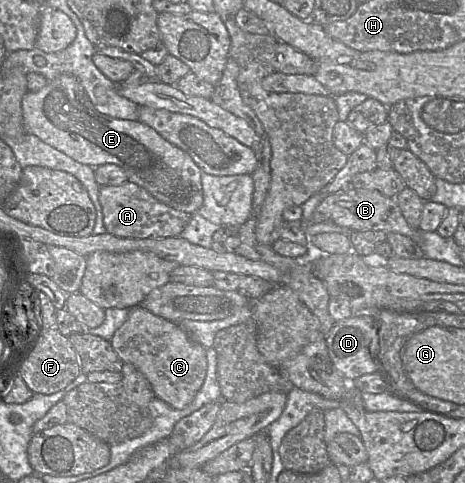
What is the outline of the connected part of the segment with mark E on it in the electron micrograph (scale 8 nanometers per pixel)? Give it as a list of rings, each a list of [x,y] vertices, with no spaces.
[[[63,75],[38,92],[28,91],[22,99],[22,115],[26,134],[38,137],[81,164],[118,165],[130,182],[143,187],[160,202],[190,215],[203,205],[202,171],[192,158],[140,121],[101,114],[73,75]]]

